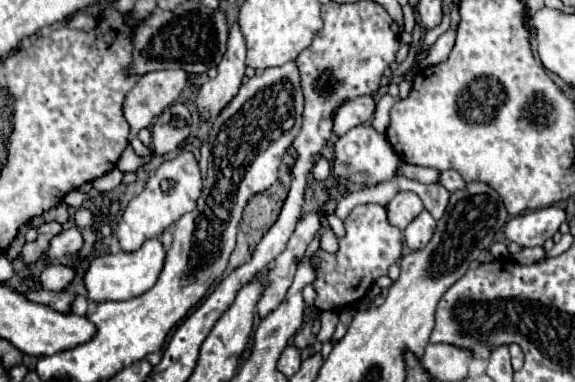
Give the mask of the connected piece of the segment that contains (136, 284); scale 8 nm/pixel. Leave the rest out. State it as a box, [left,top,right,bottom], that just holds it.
[85,239,165,303]

